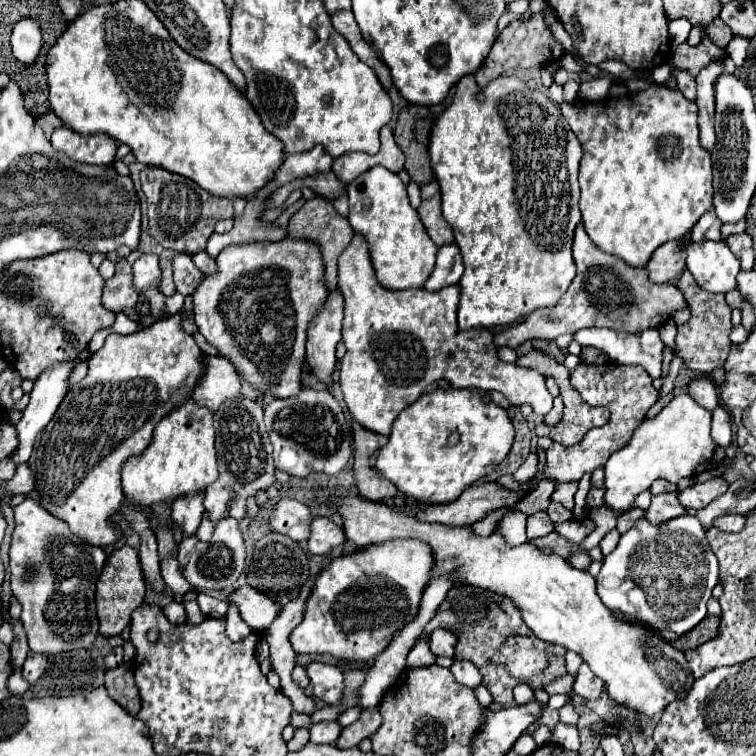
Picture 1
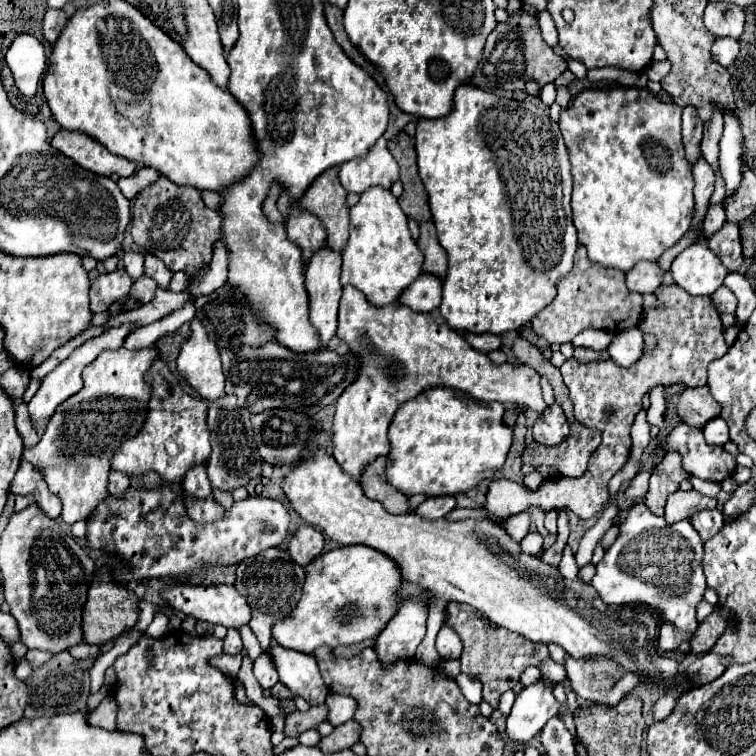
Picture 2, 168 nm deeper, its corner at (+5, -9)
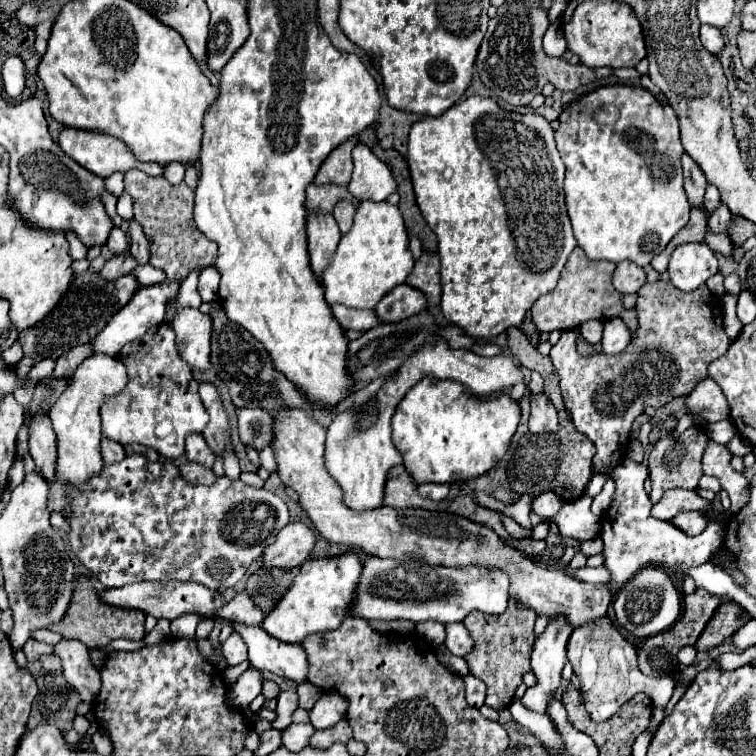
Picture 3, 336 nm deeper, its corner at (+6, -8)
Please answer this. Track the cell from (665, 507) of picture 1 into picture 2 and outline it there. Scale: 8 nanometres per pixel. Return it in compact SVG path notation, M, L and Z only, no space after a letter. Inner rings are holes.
M668 454L668 458L664 458L664 462L660 462L660 466L656 466L652 472L650 490L646 494L648 510L656 516L664 516L664 504L668 496L674 494L678 490L678 484L686 478L688 474L680 470L680 454Z

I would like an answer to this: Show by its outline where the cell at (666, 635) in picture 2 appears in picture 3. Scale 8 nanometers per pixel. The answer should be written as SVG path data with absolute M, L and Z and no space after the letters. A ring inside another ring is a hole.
M697 587L695 593L691 595L685 595L685 607L683 607L683 615L679 617L679 621L675 621L675 625L671 625L669 629L665 629L663 633L657 633L653 637L647 637L639 647L637 647L637 657L639 657L639 669L645 673L645 675L651 675L651 677L663 677L663 675L671 675L675 671L675 667L679 665L679 659L677 659L677 653L681 647L685 645L695 645L695 641L699 639L701 631L705 629L707 621L713 617L715 609L725 603L725 601L733 601L731 597L719 597L719 595L713 595L709 593L707 589L703 587Z

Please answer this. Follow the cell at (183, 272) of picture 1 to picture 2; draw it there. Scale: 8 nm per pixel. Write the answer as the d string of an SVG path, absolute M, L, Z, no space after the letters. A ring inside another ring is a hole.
M146 254L144 268L146 268L146 274L148 274L148 276L152 276L152 278L158 282L158 286L160 286L162 290L166 290L166 292L170 290L172 270L170 270L164 262L160 262L160 258L156 258L154 254Z

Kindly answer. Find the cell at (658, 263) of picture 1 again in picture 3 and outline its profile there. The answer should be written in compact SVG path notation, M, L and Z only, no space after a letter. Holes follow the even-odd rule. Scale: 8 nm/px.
M631 261L617 263L613 273L613 287L619 293L637 293L643 283L645 283L645 271L639 265Z

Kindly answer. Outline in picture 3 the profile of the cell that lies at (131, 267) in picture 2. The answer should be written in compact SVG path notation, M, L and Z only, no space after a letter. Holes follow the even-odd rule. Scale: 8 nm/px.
M113 227L111 233L109 233L109 239L105 243L109 247L111 253L127 253L129 251L129 243L127 243L127 235L125 231L121 231L119 227Z

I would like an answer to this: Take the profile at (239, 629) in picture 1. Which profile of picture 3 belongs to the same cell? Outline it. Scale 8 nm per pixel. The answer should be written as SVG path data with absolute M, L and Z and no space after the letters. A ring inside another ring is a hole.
M231 633L231 637L221 647L227 665L239 665L247 661L247 647L243 645L243 639L237 633Z

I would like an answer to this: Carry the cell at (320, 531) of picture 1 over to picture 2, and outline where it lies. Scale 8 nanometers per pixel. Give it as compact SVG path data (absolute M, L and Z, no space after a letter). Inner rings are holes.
M300 526L288 542L288 552L292 560L300 566L308 566L324 550L324 536L314 526Z

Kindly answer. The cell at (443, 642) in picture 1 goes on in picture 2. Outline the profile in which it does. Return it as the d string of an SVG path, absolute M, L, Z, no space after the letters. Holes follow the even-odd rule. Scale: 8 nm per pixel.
M442 626L436 638L436 650L442 660L458 660L462 654L462 642L456 632L448 630L448 626Z

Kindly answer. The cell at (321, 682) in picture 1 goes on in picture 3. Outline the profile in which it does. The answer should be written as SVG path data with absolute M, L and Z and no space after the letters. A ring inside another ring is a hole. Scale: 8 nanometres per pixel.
M233 623L233 631L241 635L249 649L249 663L255 669L267 669L279 677L303 683L307 677L307 653L301 645L287 645L265 633L263 627Z

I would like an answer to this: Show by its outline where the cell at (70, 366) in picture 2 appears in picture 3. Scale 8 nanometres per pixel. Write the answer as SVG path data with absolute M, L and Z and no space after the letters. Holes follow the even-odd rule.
M163 281L163 283L155 283L151 287L139 287L131 301L107 323L107 327L95 337L91 339L91 347L95 353L107 353L111 357L115 357L119 353L119 349L127 343L127 341L133 341L133 339L139 339L143 337L143 333L151 327L151 325L159 325L163 319L165 319L165 313L167 313L167 307L169 307L169 301L177 297L179 293L179 287L181 287L181 281Z

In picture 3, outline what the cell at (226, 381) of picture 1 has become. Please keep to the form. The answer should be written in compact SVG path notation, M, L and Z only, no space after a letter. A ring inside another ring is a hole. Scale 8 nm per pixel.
M193 307L177 309L171 321L177 335L177 351L193 369L209 369L211 317Z

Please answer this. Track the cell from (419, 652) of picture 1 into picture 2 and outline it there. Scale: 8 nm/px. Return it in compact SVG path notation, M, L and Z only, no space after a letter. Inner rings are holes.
M318 450L318 452L314 454L314 458L306 460L304 464L300 464L300 466L294 468L292 472L288 472L286 478L284 478L284 482L282 482L282 488L284 488L284 492L286 492L288 500L290 500L290 504L294 506L294 510L296 510L296 512L298 512L308 524L312 524L312 526L320 526L320 528L322 528L322 530L324 530L334 542L338 542L338 544L342 544L342 546L364 544L364 546L370 546L370 548L376 548L376 550L388 554L392 560L398 562L398 566L400 566L402 574L406 576L406 580L410 580L412 584L416 584L418 588L422 588L424 592L428 592L428 600L430 600L428 632L426 632L424 640L420 642L420 646L418 646L418 650L416 650L416 662L420 662L422 666L436 668L436 666L440 664L440 656L436 654L436 648L434 648L436 634L438 634L438 630L442 628L442 624L440 624L440 614L442 614L442 606L446 606L448 600L456 600L456 602L466 602L466 604L474 606L476 610L484 612L484 614L490 618L492 624L502 626L502 628L508 628L508 630L512 630L512 632L516 632L516 634L520 634L520 636L524 636L524 638L528 638L528 640L532 640L532 642L540 642L540 644L558 644L558 646L562 646L562 648L564 648L572 658L576 658L576 660L586 660L586 658L600 658L600 656L604 656L604 658L610 658L610 660L614 660L614 662L618 664L618 660L616 660L616 650L614 650L612 646L624 646L624 670L638 674L646 686L654 686L654 688L658 688L658 690L668 690L668 688L674 688L674 686L680 682L680 676L670 676L670 678L642 676L642 674L678 672L678 662L676 662L676 660L672 660L672 658L662 658L662 656L656 652L656 648L658 648L658 646L656 646L656 630L658 630L658 624L660 624L660 618L656 618L656 614L648 614L644 608L620 608L620 610L614 610L614 612L608 614L608 606L596 598L596 590L592 590L590 584L586 584L586 582L570 582L570 580L564 580L564 578L560 576L560 572L558 572L556 566L544 564L544 562L538 560L536 556L528 556L528 554L524 554L524 552L520 550L518 542L514 542L514 540L512 540L512 538L510 538L510 536L508 536L508 534L506 534L496 522L488 522L488 518L482 518L482 520L460 520L460 522L448 522L448 520L444 520L444 518L438 518L438 520L422 520L422 518L420 518L418 514L414 514L414 512L404 514L404 516L388 514L380 502L372 502L370 498L366 498L364 492L362 492L362 488L360 488L360 484L358 484L352 476L348 476L348 474L338 466L338 462L336 462L334 458L330 458L324 450Z

